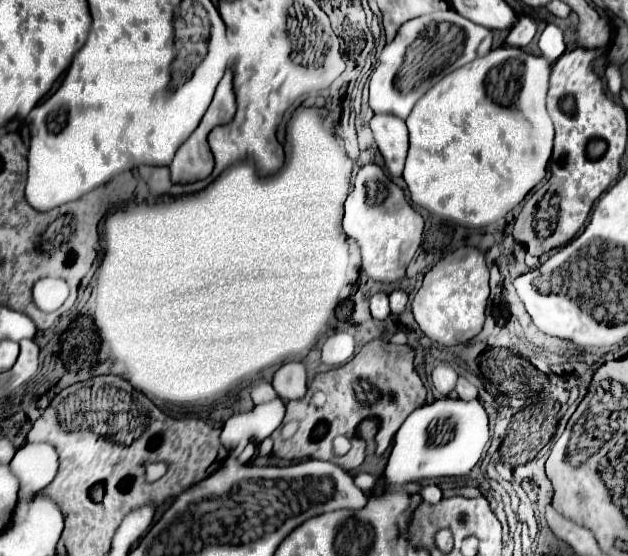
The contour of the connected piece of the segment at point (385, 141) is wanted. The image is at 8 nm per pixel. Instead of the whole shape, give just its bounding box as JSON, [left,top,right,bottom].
[370,114,409,176]

